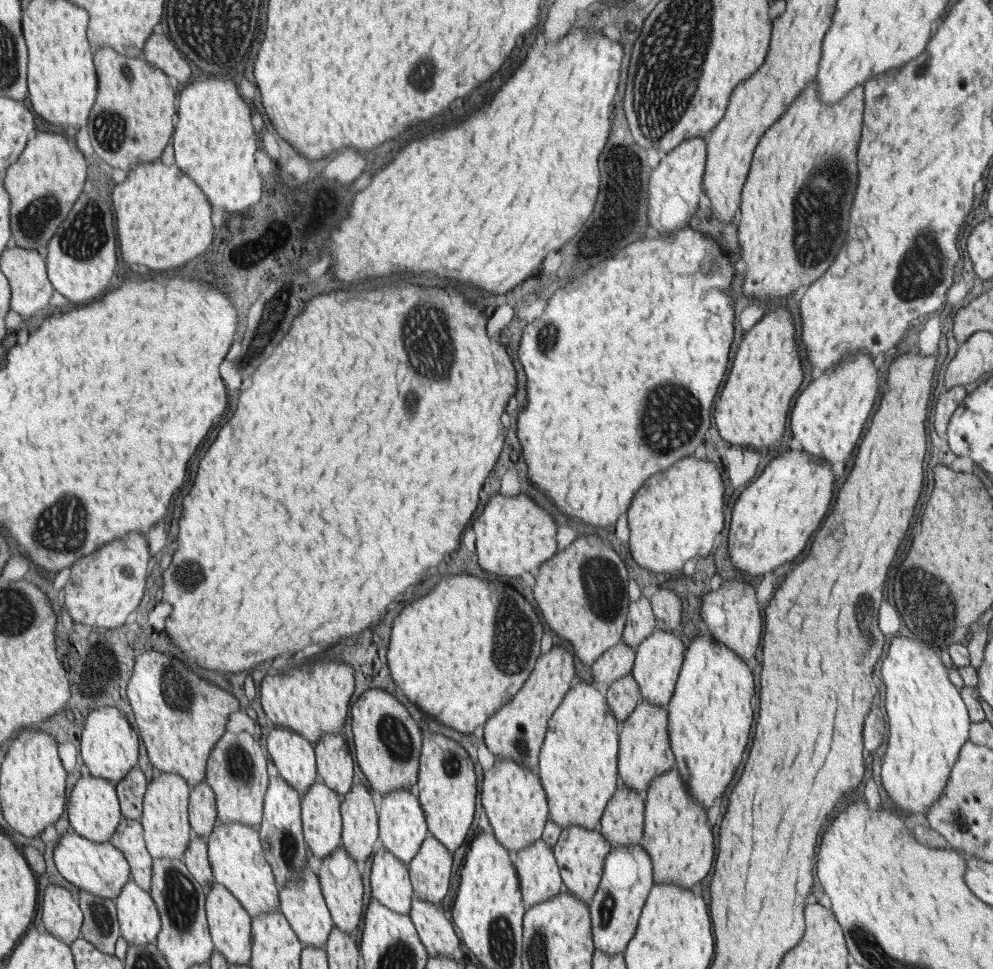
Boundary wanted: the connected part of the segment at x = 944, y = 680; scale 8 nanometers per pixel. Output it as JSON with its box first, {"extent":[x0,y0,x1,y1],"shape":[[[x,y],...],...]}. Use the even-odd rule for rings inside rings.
{"extent":[882,638,971,815],"shape":[[[892,638],[888,656],[882,662],[882,682],[886,685],[886,714],[888,714],[888,745],[882,757],[882,786],[894,808],[906,815],[927,814],[928,808],[942,796],[954,763],[964,743],[969,740],[971,720],[961,692],[948,679],[939,649],[918,638]]]}

